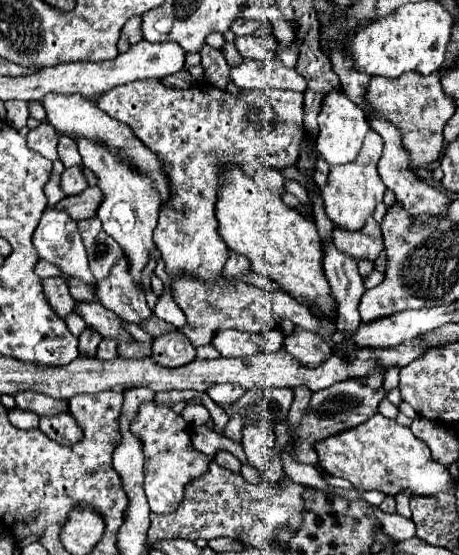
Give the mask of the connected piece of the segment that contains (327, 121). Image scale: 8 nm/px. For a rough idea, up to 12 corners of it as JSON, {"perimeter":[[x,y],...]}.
{"perimeter":[[331,90],[317,118],[317,152],[353,162],[369,130],[365,112]]}

